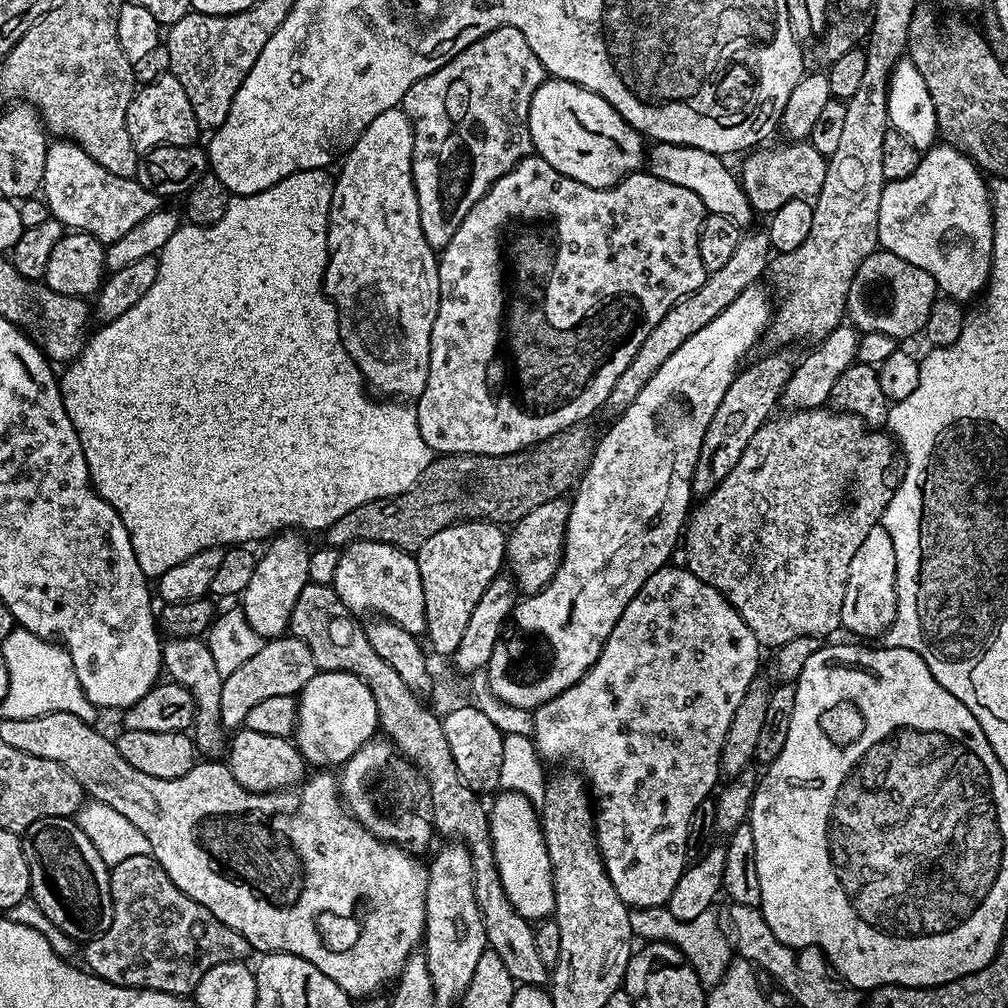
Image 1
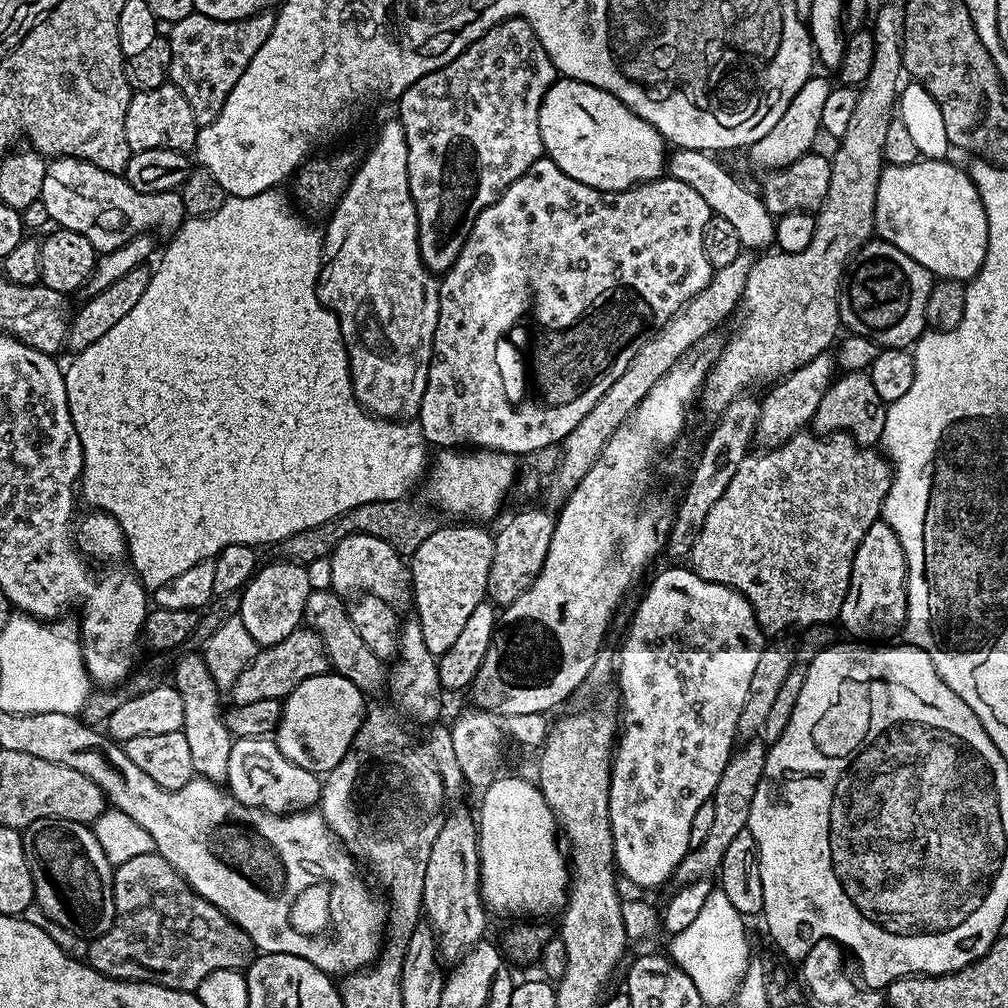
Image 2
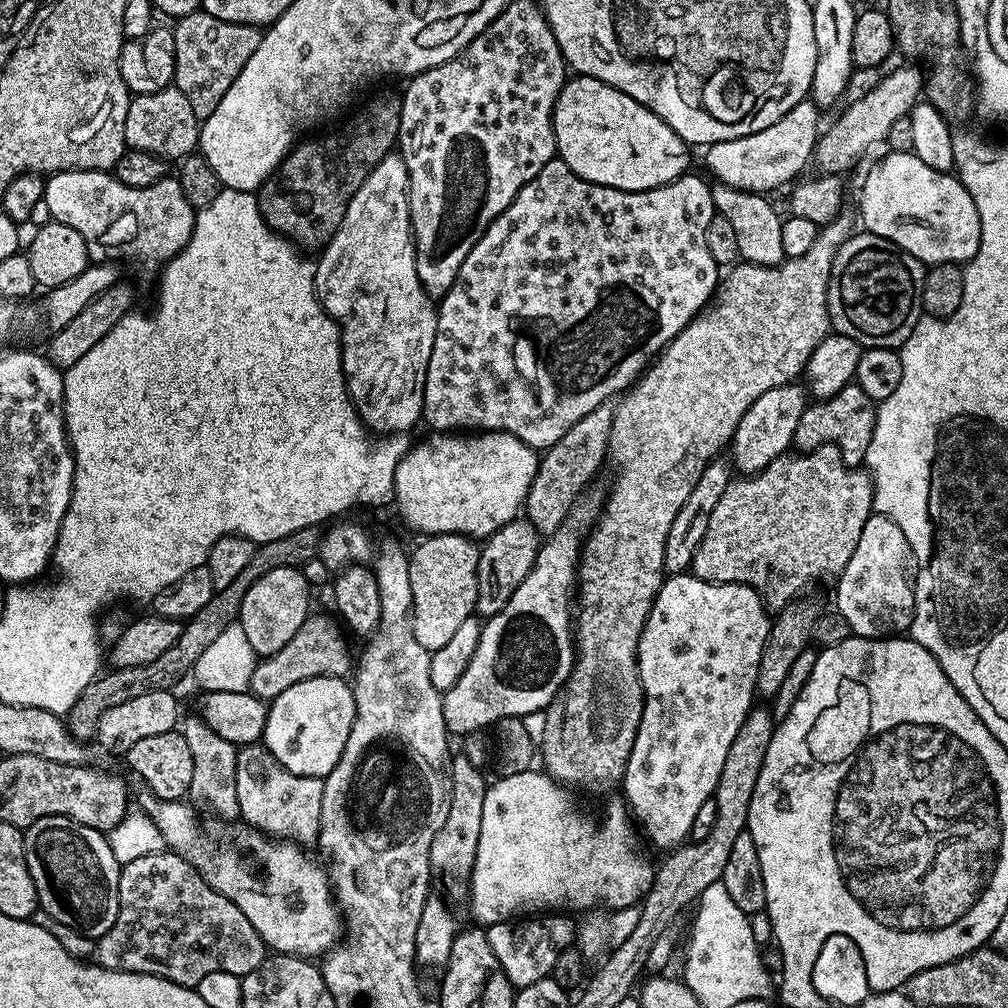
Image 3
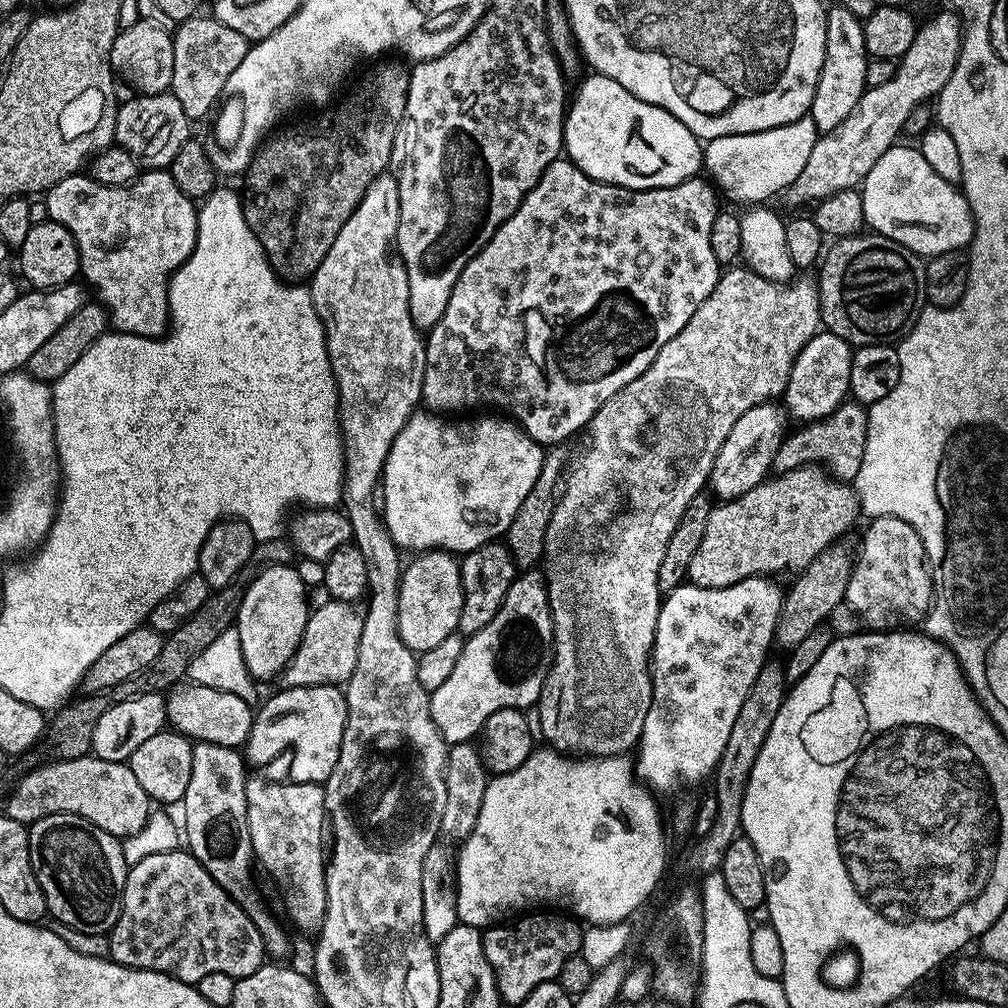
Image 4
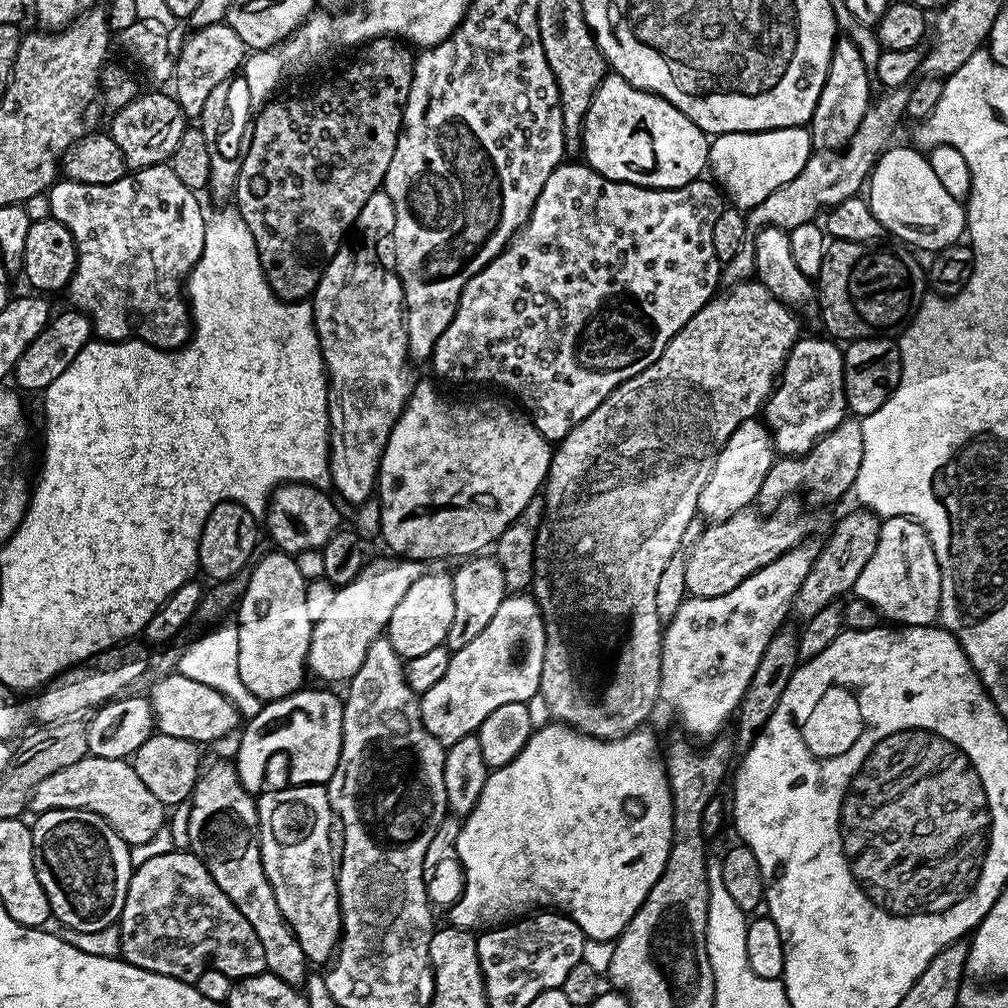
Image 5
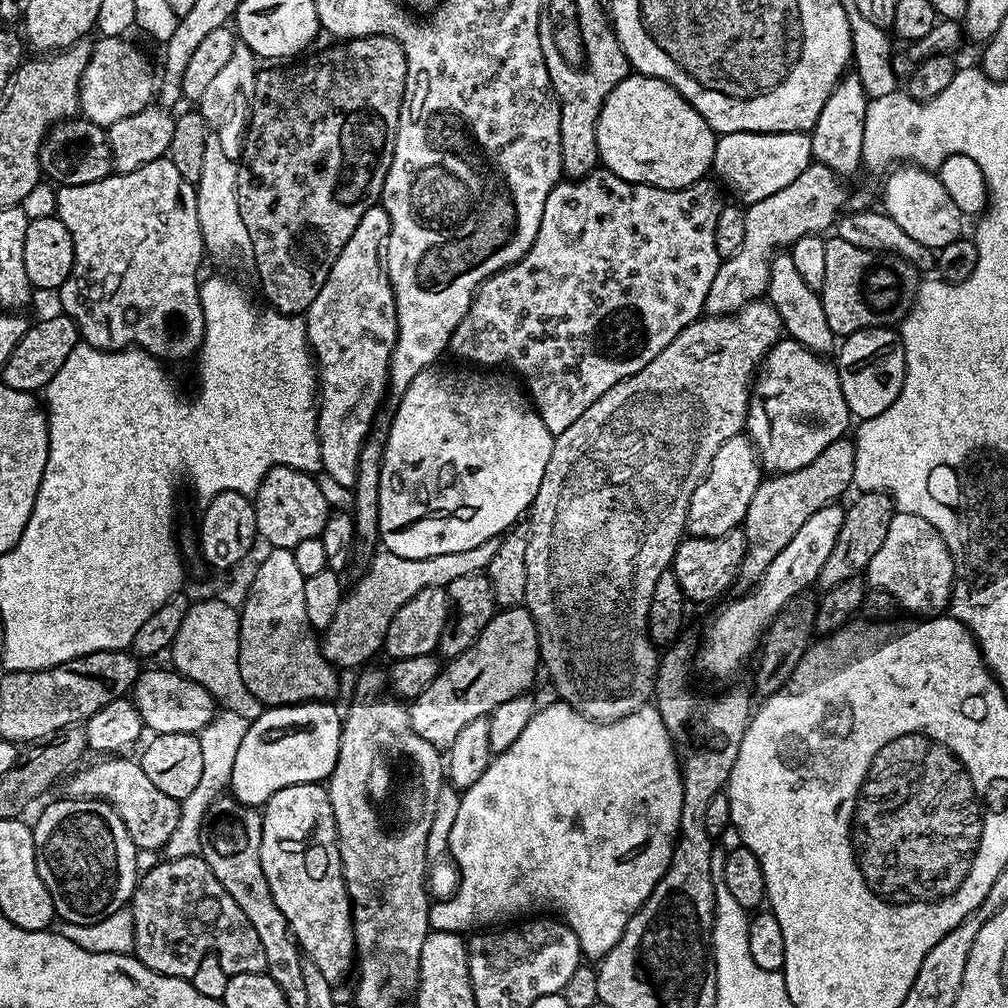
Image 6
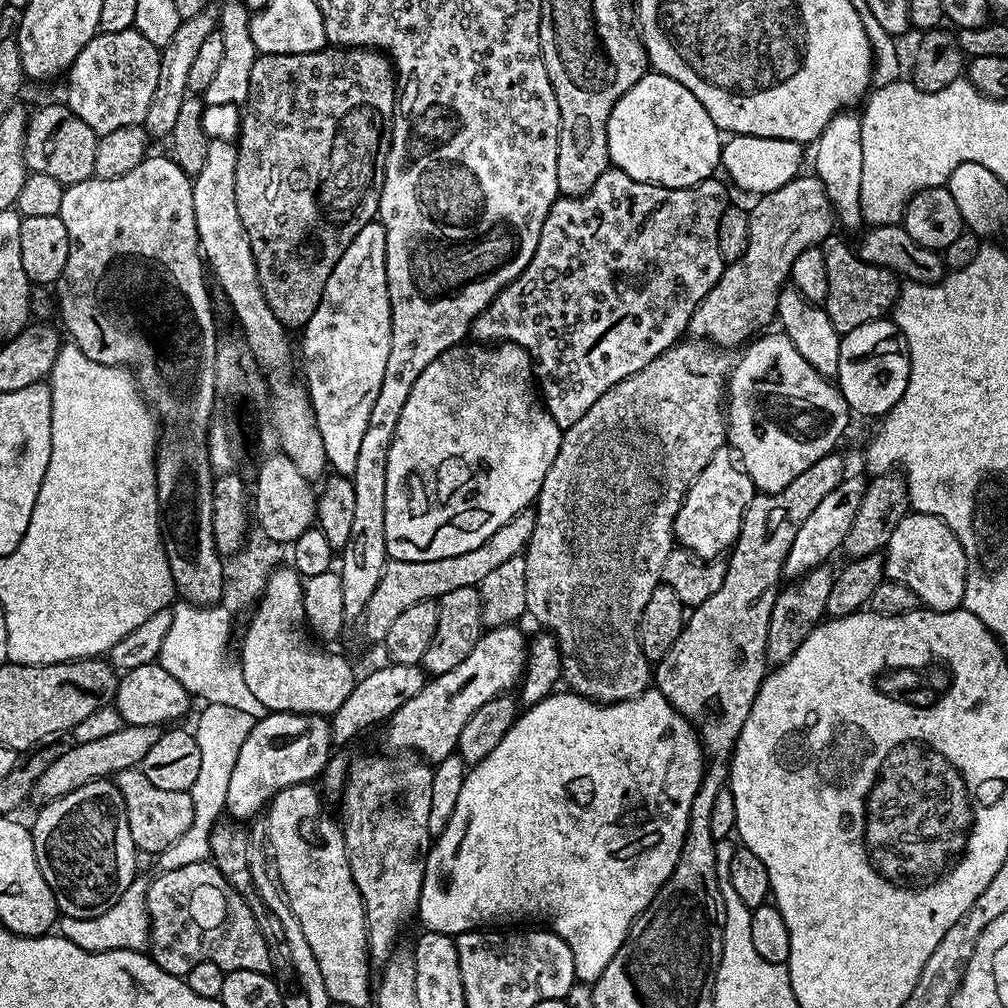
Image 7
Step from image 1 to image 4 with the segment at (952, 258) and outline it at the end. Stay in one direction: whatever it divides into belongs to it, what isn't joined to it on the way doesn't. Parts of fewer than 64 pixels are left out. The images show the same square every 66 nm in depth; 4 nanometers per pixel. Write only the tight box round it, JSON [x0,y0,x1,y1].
[859,142,976,258]

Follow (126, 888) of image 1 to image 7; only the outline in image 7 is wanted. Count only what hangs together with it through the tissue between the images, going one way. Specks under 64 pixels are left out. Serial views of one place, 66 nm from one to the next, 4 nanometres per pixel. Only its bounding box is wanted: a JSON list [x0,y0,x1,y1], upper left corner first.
[146,860,272,978]

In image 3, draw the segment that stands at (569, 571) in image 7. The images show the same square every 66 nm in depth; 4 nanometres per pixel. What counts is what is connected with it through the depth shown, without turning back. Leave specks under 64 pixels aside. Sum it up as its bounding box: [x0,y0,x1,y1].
[538,214,854,789]

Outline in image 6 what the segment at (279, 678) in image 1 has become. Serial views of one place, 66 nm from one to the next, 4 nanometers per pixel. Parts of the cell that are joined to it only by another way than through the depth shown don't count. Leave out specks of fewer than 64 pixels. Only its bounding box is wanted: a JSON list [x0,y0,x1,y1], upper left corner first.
[323,539,500,670]

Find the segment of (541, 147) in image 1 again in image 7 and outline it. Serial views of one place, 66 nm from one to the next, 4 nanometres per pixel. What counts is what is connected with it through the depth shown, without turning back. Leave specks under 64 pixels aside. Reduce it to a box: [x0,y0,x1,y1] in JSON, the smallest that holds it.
[606,72,722,188]

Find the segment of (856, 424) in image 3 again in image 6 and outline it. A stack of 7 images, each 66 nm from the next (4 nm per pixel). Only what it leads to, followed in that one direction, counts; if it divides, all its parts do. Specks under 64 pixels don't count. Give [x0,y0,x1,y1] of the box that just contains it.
[739,439,855,586]

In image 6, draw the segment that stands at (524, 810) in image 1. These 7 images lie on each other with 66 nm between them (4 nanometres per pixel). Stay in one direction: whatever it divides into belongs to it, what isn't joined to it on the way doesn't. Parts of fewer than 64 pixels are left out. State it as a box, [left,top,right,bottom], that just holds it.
[428,703,684,958]

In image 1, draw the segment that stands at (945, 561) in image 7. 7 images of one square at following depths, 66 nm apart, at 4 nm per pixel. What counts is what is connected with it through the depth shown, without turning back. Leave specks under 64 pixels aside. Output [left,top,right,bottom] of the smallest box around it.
[840,526,896,637]

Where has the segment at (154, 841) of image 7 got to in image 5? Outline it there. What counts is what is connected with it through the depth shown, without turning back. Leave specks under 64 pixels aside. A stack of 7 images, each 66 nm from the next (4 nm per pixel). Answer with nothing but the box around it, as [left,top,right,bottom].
[27,755,166,846]

